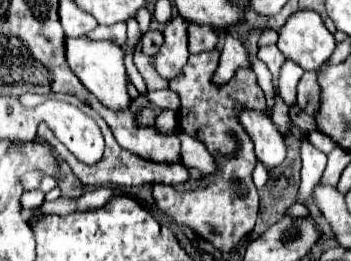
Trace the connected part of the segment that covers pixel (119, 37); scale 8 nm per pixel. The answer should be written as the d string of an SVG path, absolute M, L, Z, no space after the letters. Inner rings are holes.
M123 22L113 24L113 26L97 26L85 38L89 38L89 40L109 40L117 46L123 46L125 40L127 40L127 28L125 28Z

